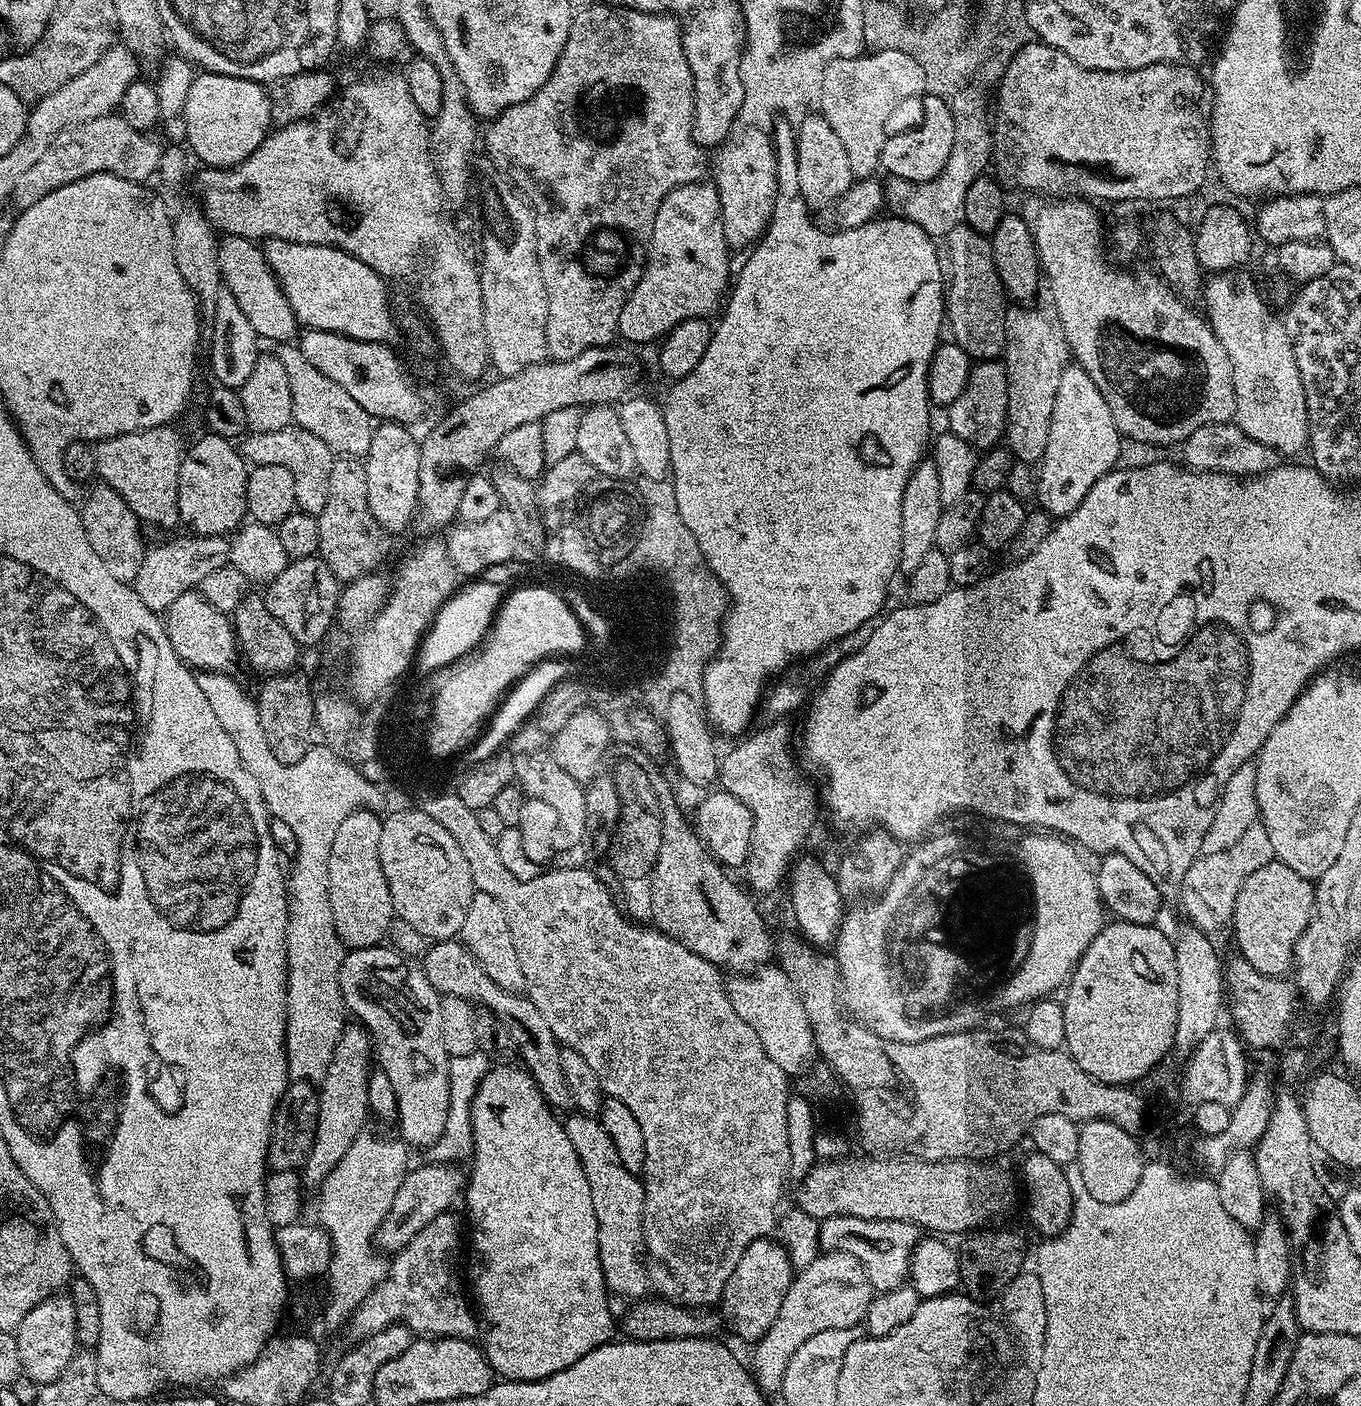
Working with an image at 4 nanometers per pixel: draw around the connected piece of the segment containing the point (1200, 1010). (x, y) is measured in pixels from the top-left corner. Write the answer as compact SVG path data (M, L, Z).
M1197 930L1175 937L1176 965L1178 966L1178 1002L1176 1003L1175 1051L1191 1053L1211 1032L1217 1031L1216 1019L1220 1016L1220 1003L1226 1000L1224 972L1216 952L1205 933Z

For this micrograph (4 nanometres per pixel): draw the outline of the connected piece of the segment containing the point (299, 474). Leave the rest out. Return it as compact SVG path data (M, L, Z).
M289 426L282 430L252 432L243 437L242 455L245 461L251 462L253 465L286 466L290 470L290 474L294 474L296 506L299 511L318 514L322 510L322 506L326 506L326 494L330 490L330 470L334 453L322 438L310 434L310 430Z

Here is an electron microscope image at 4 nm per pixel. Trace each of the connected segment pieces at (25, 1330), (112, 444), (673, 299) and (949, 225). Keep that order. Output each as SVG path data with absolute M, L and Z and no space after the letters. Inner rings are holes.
M57 1294L38 1302L20 1325L14 1329L18 1342L18 1358L23 1375L33 1379L38 1385L49 1384L66 1370L68 1363L78 1351L76 1342L76 1314L71 1295Z
M175 427L147 428L141 432L124 432L121 436L107 436L95 445L96 476L113 488L134 510L145 525L157 524L172 528L181 523L178 510L178 474L182 459L180 436Z
M708 182L674 189L656 211L644 276L624 302L619 335L632 344L648 344L651 340L659 341L683 320L715 317L730 288L728 271L732 264L728 254L730 247L723 230L717 189Z
M974 93L956 96L950 100L952 115L960 117L960 144L952 147L952 156L945 164L944 177L916 183L901 179L892 174L886 180L884 203L889 213L899 219L914 222L920 229L933 238L951 237L955 228L961 227L964 217L964 207L967 202L967 192L976 180L981 179L984 167L988 164L988 150L992 142L992 132L988 129L988 112L984 109L984 100Z

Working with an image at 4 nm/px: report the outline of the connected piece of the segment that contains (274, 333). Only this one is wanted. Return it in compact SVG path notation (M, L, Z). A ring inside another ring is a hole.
M225 235L216 245L220 278L227 291L234 294L238 306L256 331L257 337L275 342L292 342L298 336L298 321L286 298L280 279L268 264L265 249L244 236Z

